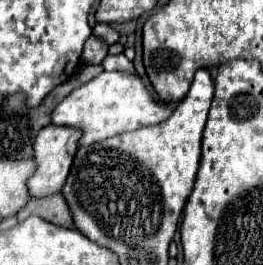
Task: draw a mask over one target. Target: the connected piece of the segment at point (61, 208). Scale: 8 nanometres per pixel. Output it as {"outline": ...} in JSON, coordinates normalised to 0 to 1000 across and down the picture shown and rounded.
{"outline":[[[198,732],[175,747],[114,747],[106,770],[61,808],[61,823],[68,838],[84,838],[122,808],[221,853],[274,853],[274,823],[236,732]]]}

